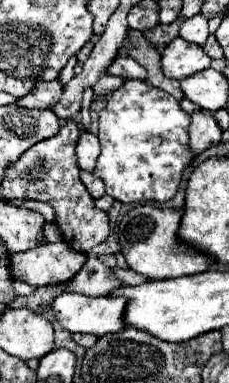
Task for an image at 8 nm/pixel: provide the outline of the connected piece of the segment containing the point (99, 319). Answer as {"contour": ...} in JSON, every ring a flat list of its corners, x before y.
{"contour":[[59,294,51,310,57,318,57,322,69,330,69,332,81,332,81,334,115,334,125,328,123,324,123,310,125,300,123,298,93,298,83,294]]}

